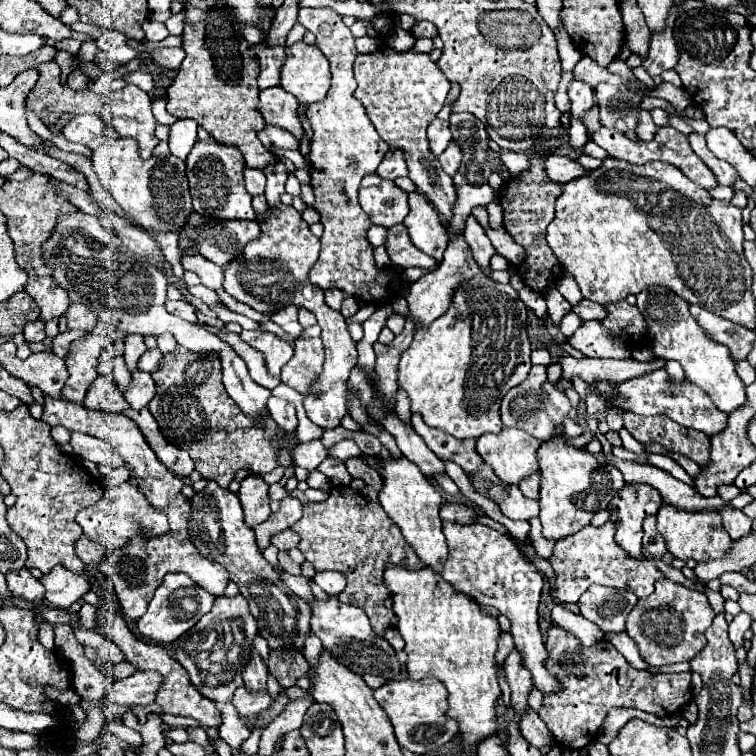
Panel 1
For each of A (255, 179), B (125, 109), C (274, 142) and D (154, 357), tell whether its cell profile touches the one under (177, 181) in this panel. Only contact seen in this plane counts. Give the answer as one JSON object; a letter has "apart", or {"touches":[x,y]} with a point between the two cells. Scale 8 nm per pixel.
{"A":"apart","B":{"touches":[137,147]},"C":"apart","D":"apart"}

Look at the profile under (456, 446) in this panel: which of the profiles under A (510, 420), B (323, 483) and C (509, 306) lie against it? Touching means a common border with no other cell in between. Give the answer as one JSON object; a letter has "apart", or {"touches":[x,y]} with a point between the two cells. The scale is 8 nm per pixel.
{"A":"apart","B":"apart","C":{"touches":[441,429]}}

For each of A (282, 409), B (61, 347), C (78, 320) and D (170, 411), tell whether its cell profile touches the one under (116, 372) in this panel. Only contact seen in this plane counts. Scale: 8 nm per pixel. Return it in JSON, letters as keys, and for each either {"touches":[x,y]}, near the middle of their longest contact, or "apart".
{"A":"apart","B":"apart","C":"apart","D":"apart"}

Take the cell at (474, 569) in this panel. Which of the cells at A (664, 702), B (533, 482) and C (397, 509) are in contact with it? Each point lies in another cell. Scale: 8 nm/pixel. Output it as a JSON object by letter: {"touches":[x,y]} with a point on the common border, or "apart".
{"A":{"touches":[550,670]},"B":"apart","C":{"touches":[446,545]}}

